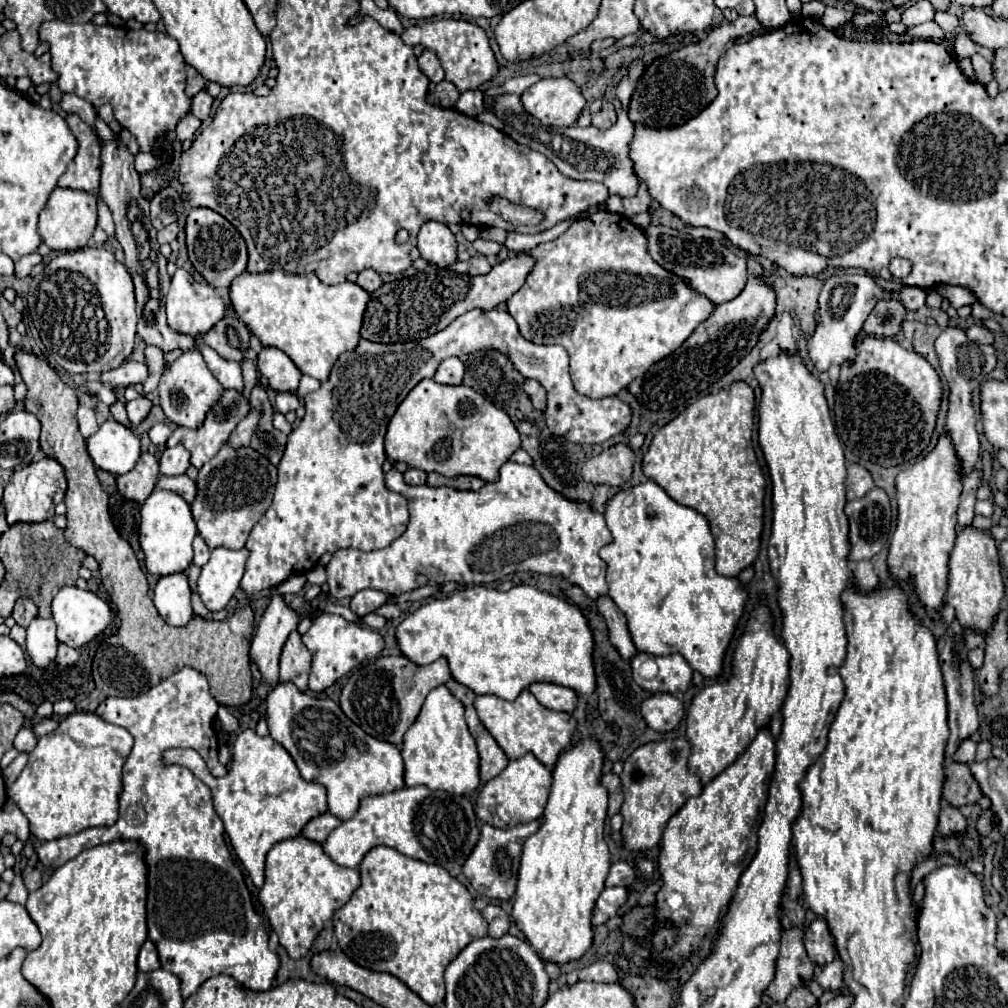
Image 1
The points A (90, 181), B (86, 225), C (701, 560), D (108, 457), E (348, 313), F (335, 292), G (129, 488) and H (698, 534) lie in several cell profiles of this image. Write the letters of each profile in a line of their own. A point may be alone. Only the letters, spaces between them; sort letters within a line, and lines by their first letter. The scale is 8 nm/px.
A
B
C H
D
E F
G

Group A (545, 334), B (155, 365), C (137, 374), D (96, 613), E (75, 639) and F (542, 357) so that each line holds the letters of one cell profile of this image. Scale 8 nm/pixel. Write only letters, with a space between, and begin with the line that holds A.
A
B
C
D E
F

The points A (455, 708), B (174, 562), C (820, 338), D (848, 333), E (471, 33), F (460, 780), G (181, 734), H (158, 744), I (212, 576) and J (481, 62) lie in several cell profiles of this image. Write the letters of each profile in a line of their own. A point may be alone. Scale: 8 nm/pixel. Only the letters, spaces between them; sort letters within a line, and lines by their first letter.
A F
B
C D
E J
G H
I

